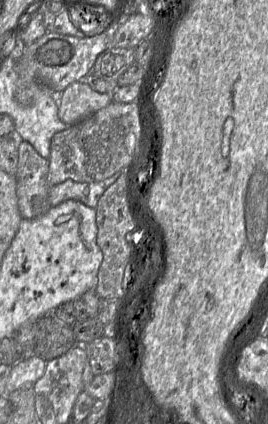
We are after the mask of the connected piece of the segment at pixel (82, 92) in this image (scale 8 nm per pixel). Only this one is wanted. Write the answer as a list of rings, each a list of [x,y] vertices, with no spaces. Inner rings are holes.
[[[74,82],[59,95],[58,115],[65,124],[73,125],[112,101],[112,94],[96,92],[85,82]]]

